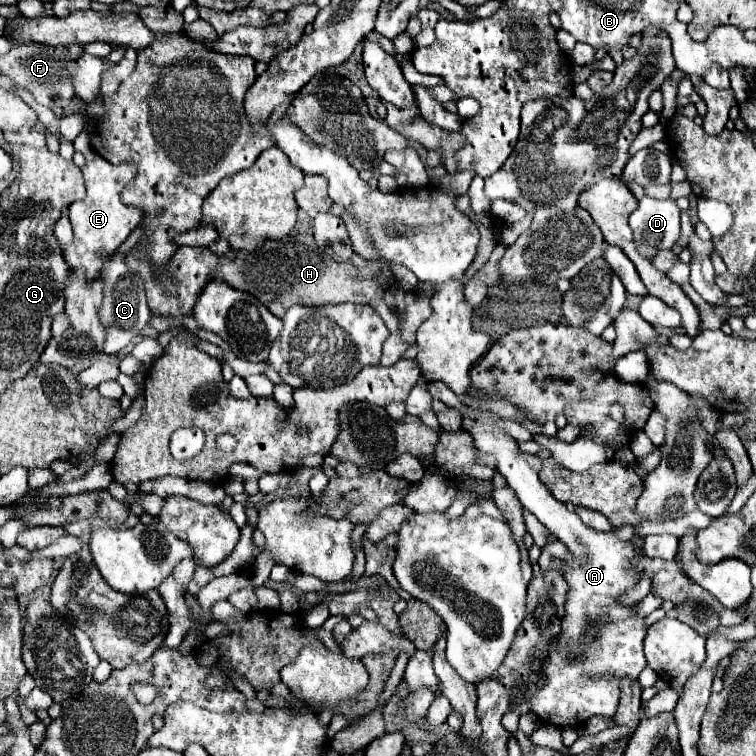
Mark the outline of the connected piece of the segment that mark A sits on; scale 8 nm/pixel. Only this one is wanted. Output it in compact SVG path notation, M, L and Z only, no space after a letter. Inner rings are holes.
M476 418L476 426L470 430L476 448L488 452L496 458L498 472L506 478L508 486L516 492L522 506L532 512L574 556L572 572L566 572L568 600L566 616L562 620L562 634L554 640L548 664L542 672L542 686L538 694L530 700L532 712L544 722L554 726L582 726L588 718L602 714L614 716L620 700L620 680L630 676L638 678L646 666L644 658L644 636L646 624L632 606L618 602L618 596L638 582L638 572L626 568L632 558L640 558L642 550L630 540L618 540L614 532L596 532L578 518L578 514L568 512L568 508L558 502L546 486L542 486L538 474L528 466L524 454L518 450L518 442L496 428L486 418ZM604 674L616 674L616 680L602 682Z

